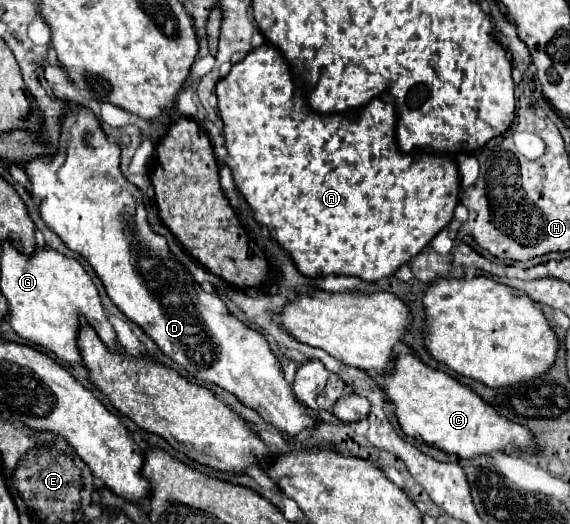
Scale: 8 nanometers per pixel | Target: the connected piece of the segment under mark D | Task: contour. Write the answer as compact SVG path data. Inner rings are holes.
M68 106L60 136L60 152L56 156L44 156L28 162L24 170L32 184L32 194L40 198L40 216L46 226L94 268L110 300L126 318L136 322L156 342L162 354L186 368L186 372L194 378L212 382L234 394L244 406L256 410L268 424L276 426L286 436L298 436L304 430L312 432L316 428L316 420L308 414L306 406L294 398L266 338L234 318L216 294L204 292L194 282L192 274L170 254L166 240L152 232L140 190L120 172L120 146L108 142L100 122L88 108Z

